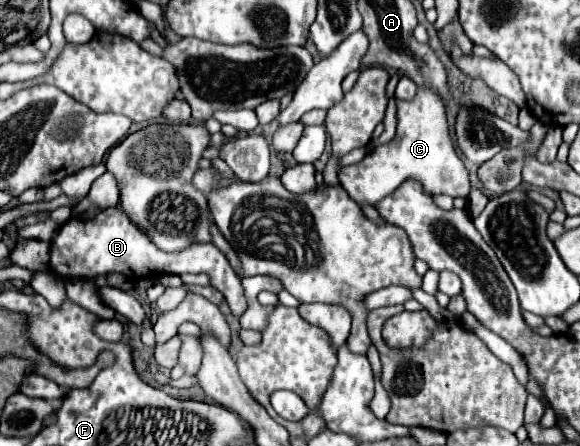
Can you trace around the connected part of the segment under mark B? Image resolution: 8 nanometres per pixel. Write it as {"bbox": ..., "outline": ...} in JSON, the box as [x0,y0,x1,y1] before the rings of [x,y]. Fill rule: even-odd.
{"bbox":[50,207,248,319],"outline":[[[120,207],[106,209],[88,221],[82,221],[82,219],[66,221],[58,229],[50,245],[50,267],[62,277],[98,277],[98,275],[108,275],[108,273],[122,273],[130,277],[132,281],[150,279],[160,273],[174,273],[174,275],[206,273],[210,275],[210,285],[226,297],[230,311],[236,319],[240,319],[242,311],[246,311],[248,307],[240,277],[234,273],[228,259],[216,245],[194,243],[178,253],[164,253],[148,239],[148,235],[144,235],[128,219],[128,215]]]}

